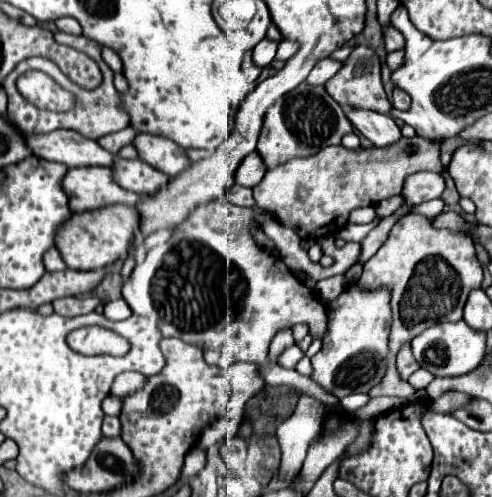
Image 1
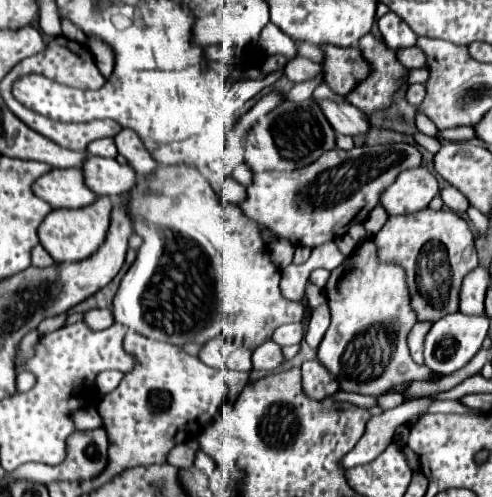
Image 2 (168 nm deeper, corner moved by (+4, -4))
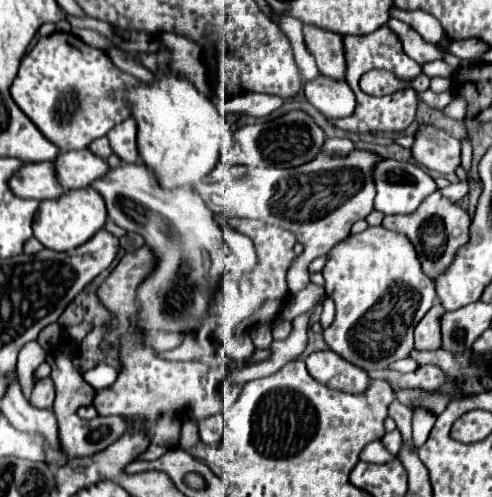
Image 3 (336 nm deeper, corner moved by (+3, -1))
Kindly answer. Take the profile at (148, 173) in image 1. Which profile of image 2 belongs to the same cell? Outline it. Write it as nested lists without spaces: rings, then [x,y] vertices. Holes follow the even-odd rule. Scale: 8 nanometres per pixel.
[[[87,154],[81,172],[85,172],[85,186],[89,186],[97,196],[121,196],[137,184],[135,170],[129,164],[121,166],[113,158]]]

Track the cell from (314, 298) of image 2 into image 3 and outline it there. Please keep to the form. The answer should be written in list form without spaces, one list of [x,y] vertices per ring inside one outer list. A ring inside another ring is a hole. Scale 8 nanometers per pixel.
[[[324,297],[324,301],[322,301],[322,317],[320,317],[320,323],[322,323],[322,327],[328,327],[332,321],[334,321],[334,301],[332,301],[330,297]]]

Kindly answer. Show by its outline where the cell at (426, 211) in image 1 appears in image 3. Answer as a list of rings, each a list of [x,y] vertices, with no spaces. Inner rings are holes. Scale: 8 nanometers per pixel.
[[[458,181],[458,183],[454,183],[454,185],[450,185],[450,187],[446,187],[446,189],[440,189],[440,193],[442,193],[442,197],[446,197],[448,201],[452,201],[452,203],[456,203],[456,201],[460,201],[466,193],[468,193],[468,181]]]

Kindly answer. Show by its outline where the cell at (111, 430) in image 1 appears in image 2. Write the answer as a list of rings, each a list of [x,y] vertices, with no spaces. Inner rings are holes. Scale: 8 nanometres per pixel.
[[[87,406],[87,408],[77,410],[77,416],[73,416],[73,422],[77,430],[95,430],[101,426],[101,416],[97,414],[93,406]]]

